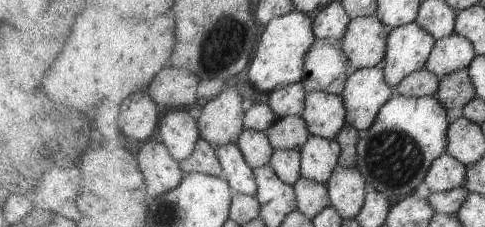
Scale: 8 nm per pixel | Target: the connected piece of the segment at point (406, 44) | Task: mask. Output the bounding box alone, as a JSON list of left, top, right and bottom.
[380,22,437,88]

